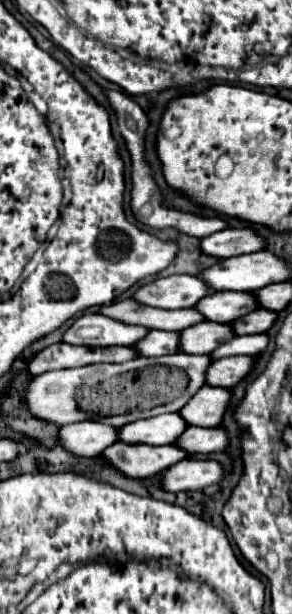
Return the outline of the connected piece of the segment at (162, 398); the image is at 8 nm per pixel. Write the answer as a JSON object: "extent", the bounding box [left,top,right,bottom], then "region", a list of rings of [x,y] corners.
{"extent":[26,333,268,427],"region":[[[264,333],[240,335],[214,349],[210,355],[186,355],[174,353],[164,357],[138,357],[120,365],[86,365],[76,369],[48,371],[44,375],[32,377],[26,387],[26,411],[36,419],[52,425],[68,425],[78,421],[100,421],[112,427],[122,427],[126,423],[156,417],[162,413],[178,413],[190,397],[204,385],[206,367],[212,359],[232,357],[232,355],[258,355],[268,345]]]}

